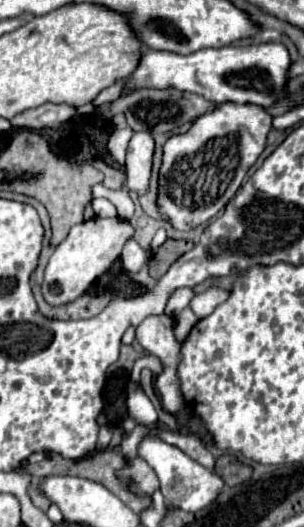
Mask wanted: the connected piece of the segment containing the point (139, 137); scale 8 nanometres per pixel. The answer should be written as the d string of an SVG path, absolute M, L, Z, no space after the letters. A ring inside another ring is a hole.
M134 132L126 154L126 174L128 188L134 190L138 196L144 196L150 188L152 158L154 158L154 140L150 132Z

